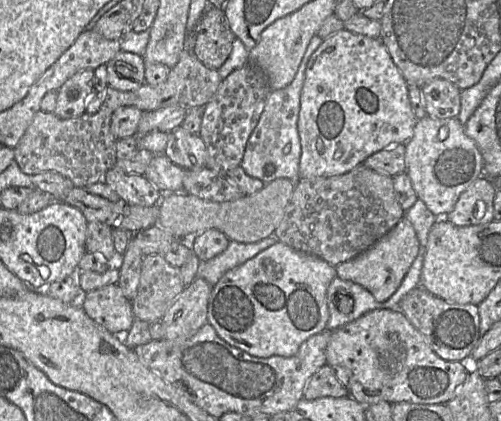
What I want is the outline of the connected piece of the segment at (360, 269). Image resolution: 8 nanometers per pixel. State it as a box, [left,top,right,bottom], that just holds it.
[336,216,419,302]

